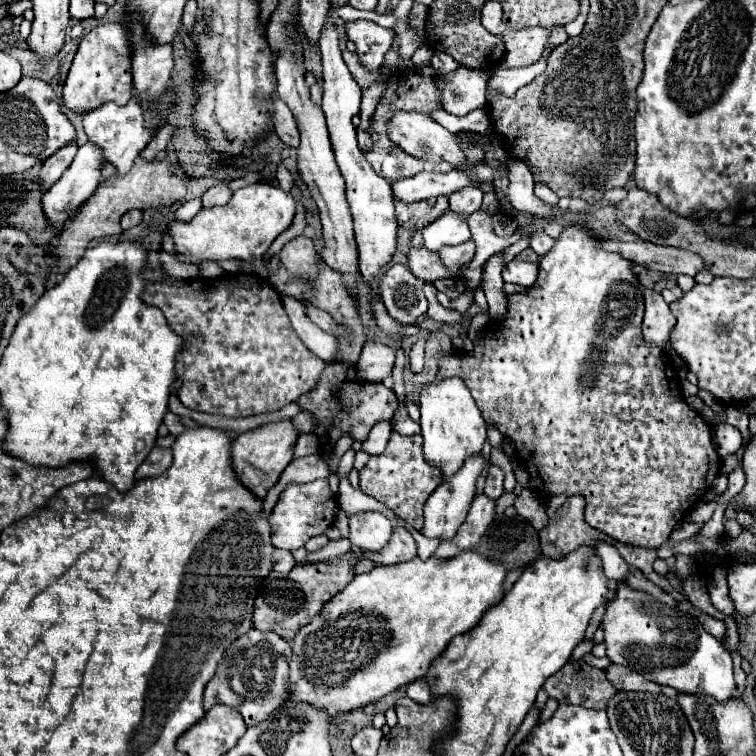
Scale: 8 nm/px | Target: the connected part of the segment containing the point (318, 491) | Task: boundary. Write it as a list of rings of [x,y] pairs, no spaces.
[[[315,480],[309,484],[287,484],[279,494],[279,500],[269,516],[271,524],[271,544],[275,548],[297,550],[309,538],[323,534],[335,516],[335,496],[327,480]]]

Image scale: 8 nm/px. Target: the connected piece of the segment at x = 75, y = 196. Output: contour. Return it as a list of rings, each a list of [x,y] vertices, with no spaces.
[[[83,144],[73,160],[73,164],[69,166],[69,170],[61,176],[61,180],[57,184],[53,184],[45,194],[43,194],[43,212],[45,212],[45,218],[49,220],[51,226],[61,226],[71,214],[75,208],[79,208],[99,186],[99,180],[101,180],[101,172],[99,172],[99,166],[103,164],[103,156],[101,156],[101,150],[95,146],[95,144]]]

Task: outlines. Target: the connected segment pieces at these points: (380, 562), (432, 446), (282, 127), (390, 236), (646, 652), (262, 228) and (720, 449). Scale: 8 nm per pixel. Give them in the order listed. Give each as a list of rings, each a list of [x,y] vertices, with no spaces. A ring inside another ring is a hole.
[[[395,528],[393,536],[389,540],[389,546],[381,548],[377,552],[377,556],[375,556],[375,552],[369,552],[369,550],[361,550],[361,552],[365,558],[375,562],[377,566],[391,566],[391,564],[401,564],[401,562],[413,560],[417,556],[417,544],[405,528]]]
[[[447,378],[443,382],[433,382],[423,386],[421,394],[421,436],[423,436],[423,456],[425,460],[439,468],[443,480],[449,480],[469,456],[479,456],[487,440],[485,420],[463,380]]]
[[[275,98],[273,100],[275,104],[275,112],[273,112],[273,124],[275,124],[275,132],[277,136],[291,148],[297,148],[299,146],[299,132],[297,132],[297,124],[295,124],[295,118],[289,110],[289,106]]]
[[[327,14],[321,38],[319,38],[319,50],[321,50],[321,62],[323,62],[323,112],[327,116],[327,128],[331,146],[339,164],[339,170],[347,184],[347,202],[351,206],[353,222],[355,222],[355,238],[359,246],[359,270],[365,278],[365,282],[373,282],[385,266],[391,262],[391,256],[395,252],[395,234],[397,234],[397,222],[395,222],[395,198],[391,192],[391,186],[385,178],[381,178],[371,164],[365,160],[365,154],[357,146],[355,126],[351,118],[359,114],[361,104],[361,88],[353,80],[353,74],[349,72],[347,64],[341,58],[339,50],[339,32],[335,26],[335,20],[331,14]]]
[[[627,582],[617,584],[617,594],[607,602],[607,612],[601,620],[605,632],[607,658],[639,672],[645,680],[671,686],[683,694],[707,694],[717,702],[733,696],[733,662],[725,646],[713,638],[699,620],[677,608],[669,608],[653,600],[647,592],[631,588]]]
[[[249,184],[237,190],[229,204],[203,208],[189,222],[171,220],[167,224],[167,234],[175,244],[175,252],[191,260],[189,264],[199,264],[203,260],[247,260],[257,266],[261,264],[271,242],[293,222],[295,200],[291,194],[285,194],[279,186],[273,184]]]
[[[719,422],[715,426],[715,444],[717,444],[717,454],[721,458],[735,454],[741,448],[741,432],[725,422]]]

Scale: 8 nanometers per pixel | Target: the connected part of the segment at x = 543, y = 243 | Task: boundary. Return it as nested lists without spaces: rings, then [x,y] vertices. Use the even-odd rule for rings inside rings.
[[[535,230],[533,234],[531,234],[531,248],[539,254],[539,258],[543,256],[543,254],[547,254],[549,252],[549,248],[553,248],[553,238],[549,238],[543,230]]]

